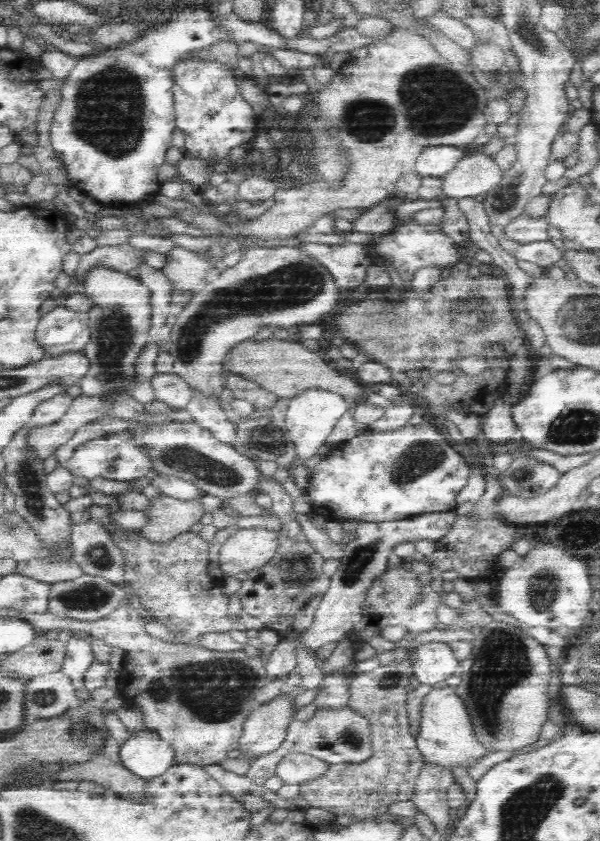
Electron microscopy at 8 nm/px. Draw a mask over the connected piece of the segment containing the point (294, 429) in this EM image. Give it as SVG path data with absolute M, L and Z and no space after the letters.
M312 388L304 389L302 392L289 398L290 402L286 414L286 428L296 445L296 454L300 457L300 464L320 448L323 440L328 438L334 425L340 417L348 410L352 410L350 398L328 391L328 389Z

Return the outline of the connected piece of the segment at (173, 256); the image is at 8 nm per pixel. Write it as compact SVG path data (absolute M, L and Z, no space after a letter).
M174 246L166 257L167 262L163 270L169 281L178 283L180 287L192 287L196 293L202 290L209 266L207 262L200 256L195 256L195 253L178 246Z

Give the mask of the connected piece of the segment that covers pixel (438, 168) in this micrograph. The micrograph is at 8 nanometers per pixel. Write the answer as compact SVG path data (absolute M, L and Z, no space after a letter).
M454 145L429 146L415 166L421 178L442 178L464 158L463 148Z

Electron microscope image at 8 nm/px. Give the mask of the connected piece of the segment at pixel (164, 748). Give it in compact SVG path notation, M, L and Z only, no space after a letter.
M147 729L124 742L120 758L126 768L147 781L166 774L176 764L175 748L158 740Z

